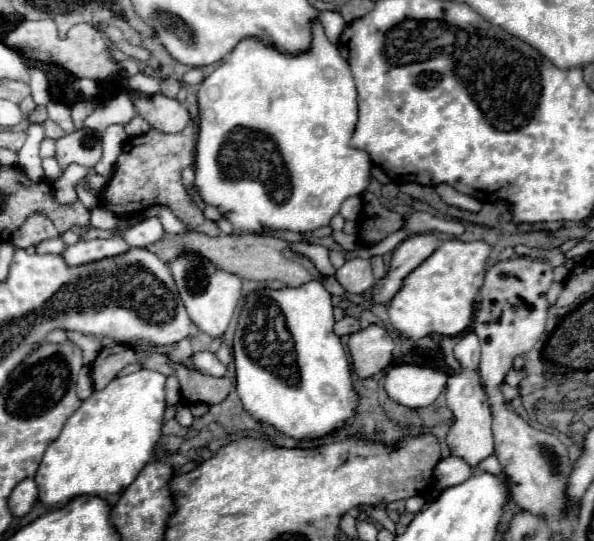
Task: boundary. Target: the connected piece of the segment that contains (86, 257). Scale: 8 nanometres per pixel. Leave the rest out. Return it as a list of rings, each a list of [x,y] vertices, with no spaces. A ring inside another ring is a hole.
[[[123,237],[79,241],[71,247],[67,247],[63,259],[69,267],[87,265],[87,263],[93,263],[93,261],[103,261],[105,257],[117,257],[117,255],[125,253],[127,249],[129,249],[129,245],[123,241]]]

